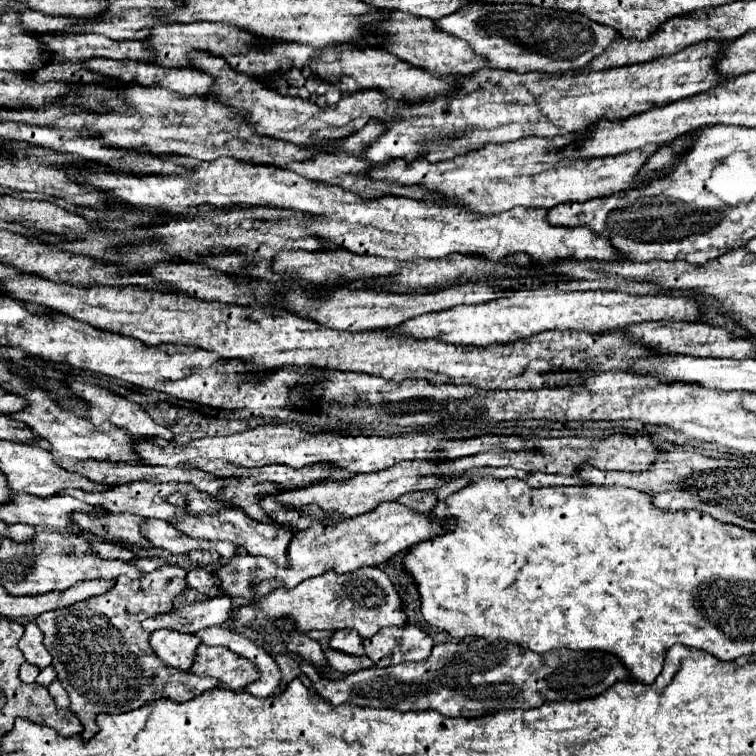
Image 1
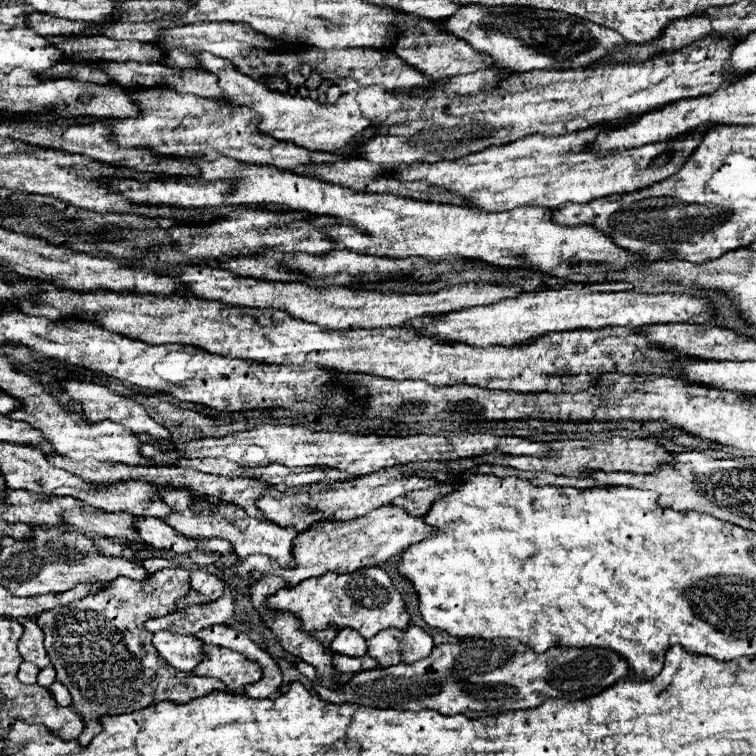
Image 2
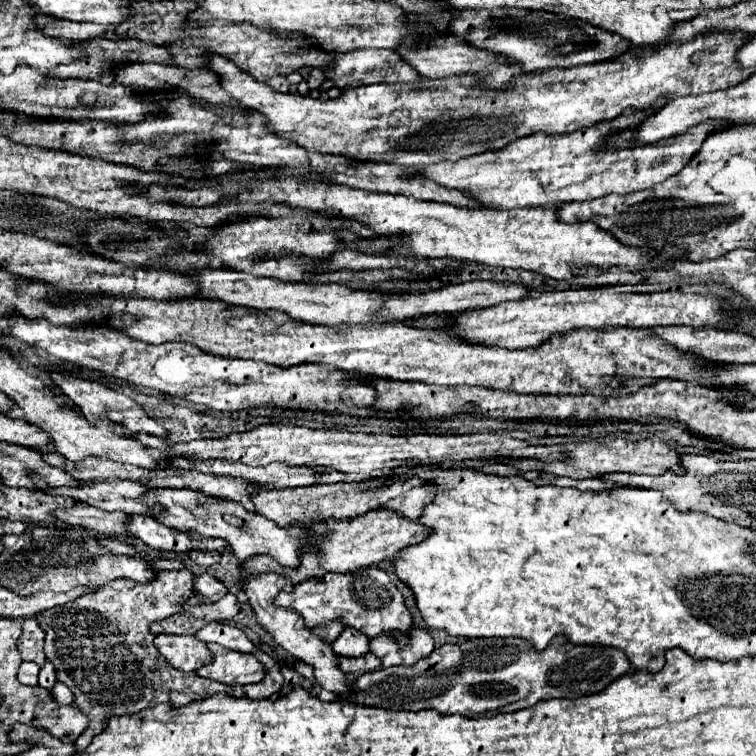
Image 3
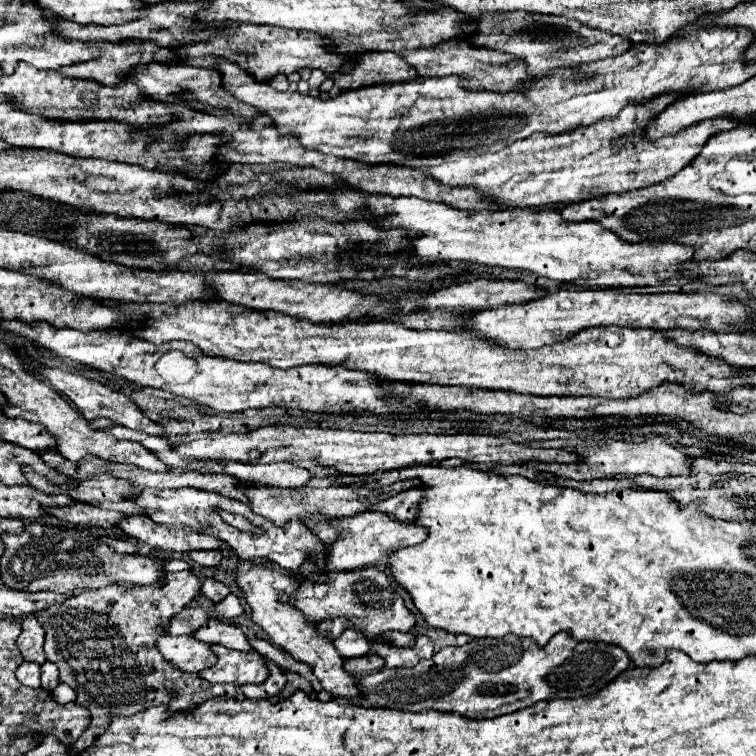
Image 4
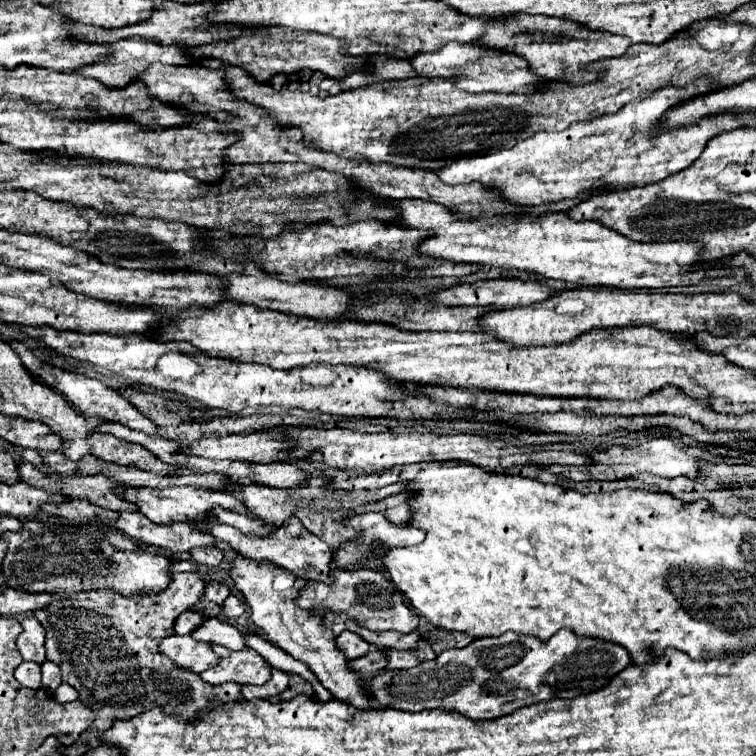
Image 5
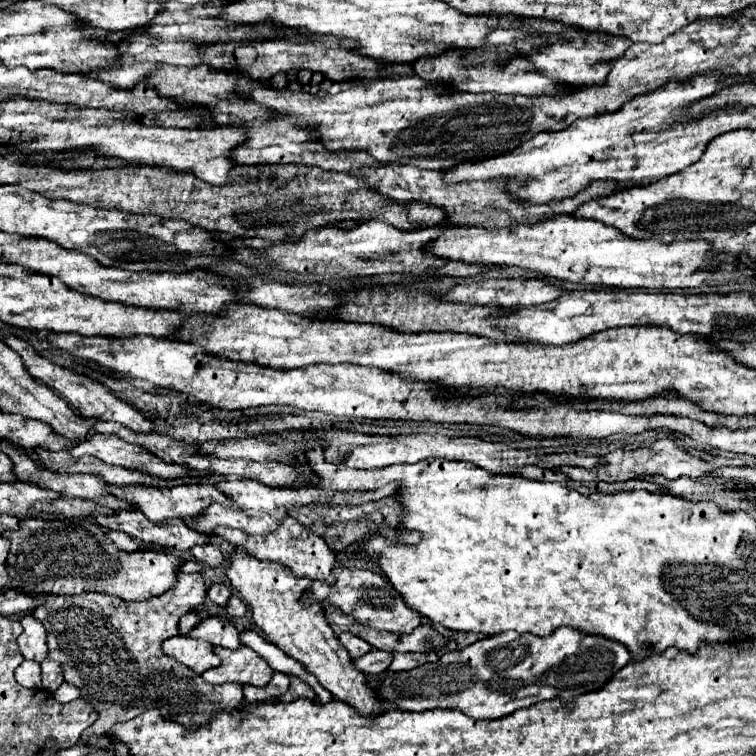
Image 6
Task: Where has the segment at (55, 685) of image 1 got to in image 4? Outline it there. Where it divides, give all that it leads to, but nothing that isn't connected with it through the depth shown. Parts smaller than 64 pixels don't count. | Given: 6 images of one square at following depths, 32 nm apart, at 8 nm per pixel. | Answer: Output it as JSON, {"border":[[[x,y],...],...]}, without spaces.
{"border":[[[62,682],[56,686],[56,690],[52,690],[52,696],[54,696],[56,702],[72,702],[76,698],[74,690],[68,684],[62,684]]]}

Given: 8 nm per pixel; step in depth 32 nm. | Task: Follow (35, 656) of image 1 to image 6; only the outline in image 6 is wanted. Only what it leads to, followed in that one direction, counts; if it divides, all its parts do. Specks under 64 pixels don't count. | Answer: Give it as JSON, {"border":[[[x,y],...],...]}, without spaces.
{"border":[[[26,614],[22,616],[22,626],[24,626],[24,632],[18,636],[18,646],[20,646],[20,652],[26,660],[36,660],[36,662],[44,662],[46,654],[48,654],[48,648],[46,648],[46,630],[44,626],[32,616],[32,614]]]}

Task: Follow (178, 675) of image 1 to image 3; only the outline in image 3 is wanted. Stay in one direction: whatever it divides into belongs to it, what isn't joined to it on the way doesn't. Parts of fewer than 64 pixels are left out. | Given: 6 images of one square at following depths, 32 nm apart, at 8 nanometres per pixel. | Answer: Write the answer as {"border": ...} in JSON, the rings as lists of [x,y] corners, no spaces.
{"border":[[[162,570],[152,584],[114,580],[100,590],[86,592],[64,606],[42,612],[38,624],[46,632],[46,658],[54,664],[58,680],[72,690],[76,708],[88,714],[90,720],[88,728],[76,740],[80,750],[104,730],[104,720],[110,716],[134,714],[160,702],[170,702],[178,708],[218,692],[234,694],[228,684],[172,668],[152,644],[154,634],[148,624],[180,612],[180,604],[190,598],[192,592],[190,570]]]}

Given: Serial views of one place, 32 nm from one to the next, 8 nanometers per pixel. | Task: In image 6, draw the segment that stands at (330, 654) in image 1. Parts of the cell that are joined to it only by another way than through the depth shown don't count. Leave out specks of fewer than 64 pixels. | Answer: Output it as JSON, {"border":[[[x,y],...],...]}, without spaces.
{"border":[[[372,648],[368,654],[358,658],[354,662],[354,666],[356,666],[356,670],[360,670],[364,674],[380,674],[390,666],[390,660],[392,660],[390,656],[392,656],[390,652],[382,652],[382,650]]]}

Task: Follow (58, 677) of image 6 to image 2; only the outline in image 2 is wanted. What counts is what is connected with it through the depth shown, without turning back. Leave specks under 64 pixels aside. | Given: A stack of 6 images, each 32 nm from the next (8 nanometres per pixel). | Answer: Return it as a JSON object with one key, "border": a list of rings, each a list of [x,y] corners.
{"border":[[[48,664],[44,670],[40,670],[40,674],[38,674],[38,684],[40,684],[40,686],[48,688],[54,680],[56,680],[56,670],[54,670],[52,664]]]}

